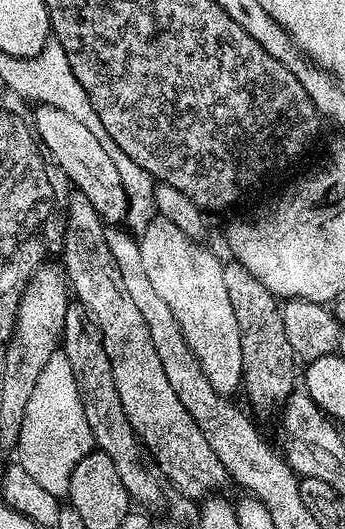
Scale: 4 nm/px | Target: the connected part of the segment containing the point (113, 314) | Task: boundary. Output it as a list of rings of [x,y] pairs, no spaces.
[[[70,191],[65,214],[63,271],[72,294],[78,297],[81,307],[101,332],[115,378],[115,390],[119,390],[119,402],[123,402],[123,410],[136,437],[145,448],[149,447],[158,468],[177,487],[174,489],[180,495],[204,498],[224,486],[227,481],[225,467],[219,462],[215,450],[211,450],[207,438],[203,438],[203,430],[195,426],[195,418],[187,414],[187,406],[179,402],[179,394],[171,382],[167,382],[163,362],[159,362],[159,354],[155,354],[155,344],[151,342],[143,314],[139,314],[121,286],[105,230],[106,225],[95,206],[87,202],[82,192]]]

